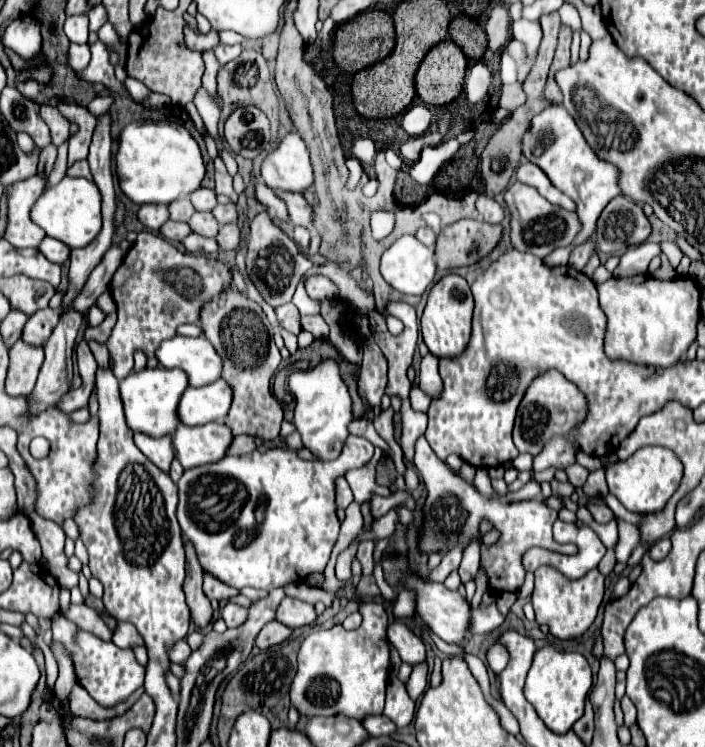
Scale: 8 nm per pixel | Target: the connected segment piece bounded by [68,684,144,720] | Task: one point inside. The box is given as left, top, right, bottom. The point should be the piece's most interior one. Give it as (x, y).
(81, 704)

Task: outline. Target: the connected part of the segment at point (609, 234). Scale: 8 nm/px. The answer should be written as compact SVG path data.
M616 196L602 210L596 224L596 246L600 252L624 252L628 246L644 242L650 234L650 222L642 206L626 196Z

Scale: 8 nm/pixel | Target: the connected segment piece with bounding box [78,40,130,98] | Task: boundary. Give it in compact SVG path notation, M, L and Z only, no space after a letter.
M98 40L96 44L90 46L90 50L92 50L92 60L90 60L90 64L88 64L86 70L78 72L78 76L80 76L82 80L86 80L86 82L104 84L104 86L108 86L112 92L130 98L130 94L128 94L128 90L124 88L124 84L116 80L116 76L114 76L114 66L108 62L108 52L106 52L106 48L102 46L102 42Z

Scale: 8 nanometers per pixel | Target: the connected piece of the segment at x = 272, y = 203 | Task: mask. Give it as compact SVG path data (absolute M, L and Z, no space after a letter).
M256 182L256 184L254 184L254 192L256 192L256 198L258 198L262 204L266 204L278 218L282 218L282 220L288 218L288 212L286 212L284 202L282 202L264 182Z

